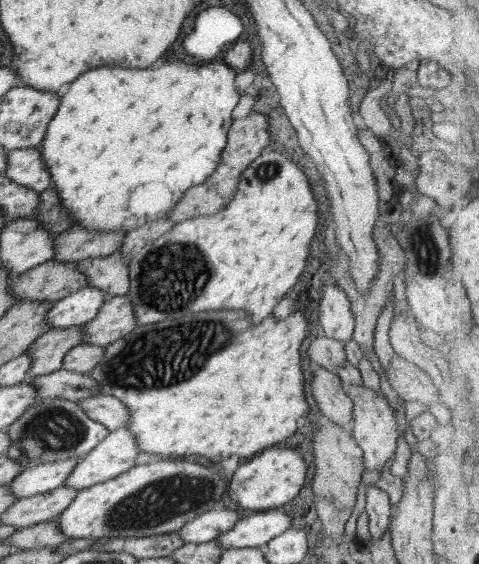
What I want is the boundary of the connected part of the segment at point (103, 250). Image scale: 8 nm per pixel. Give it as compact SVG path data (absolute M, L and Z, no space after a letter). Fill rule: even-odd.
M73 225L55 239L55 253L52 259L57 261L79 261L87 258L108 257L120 250L128 233L95 232L85 230L82 225Z

